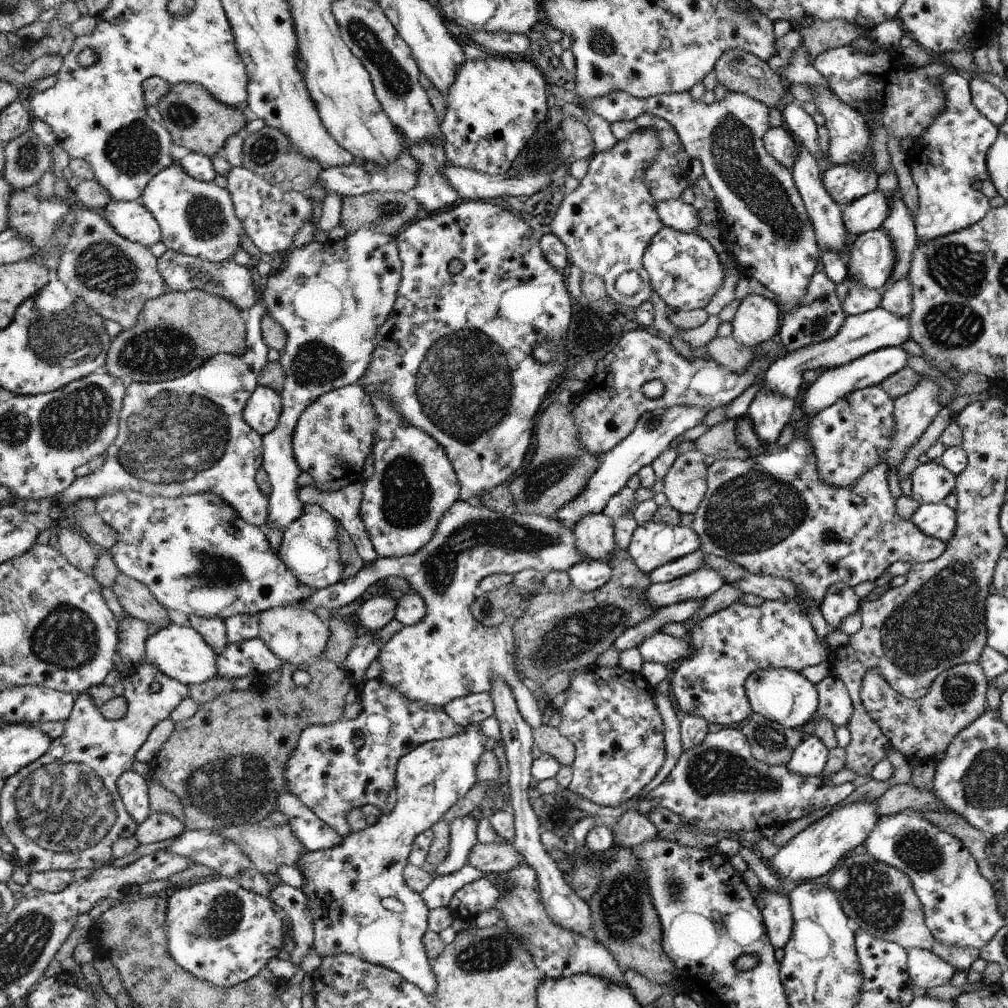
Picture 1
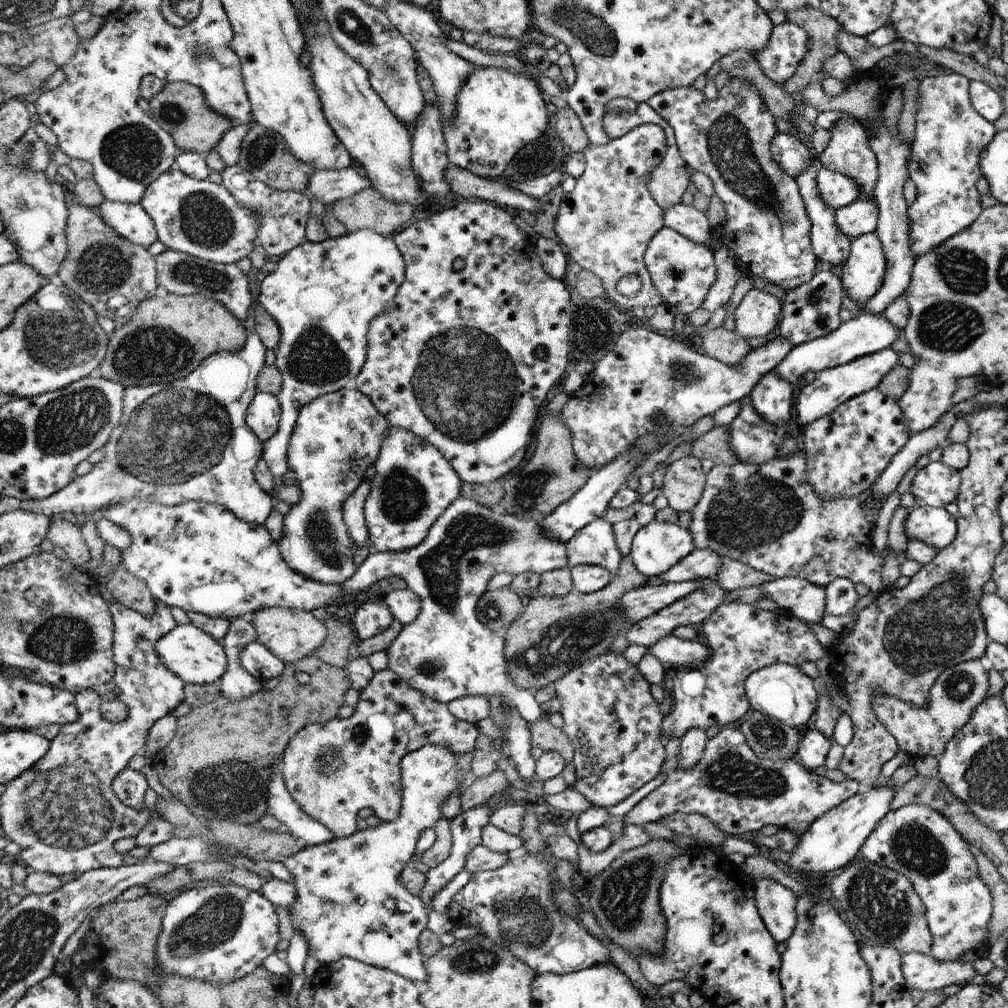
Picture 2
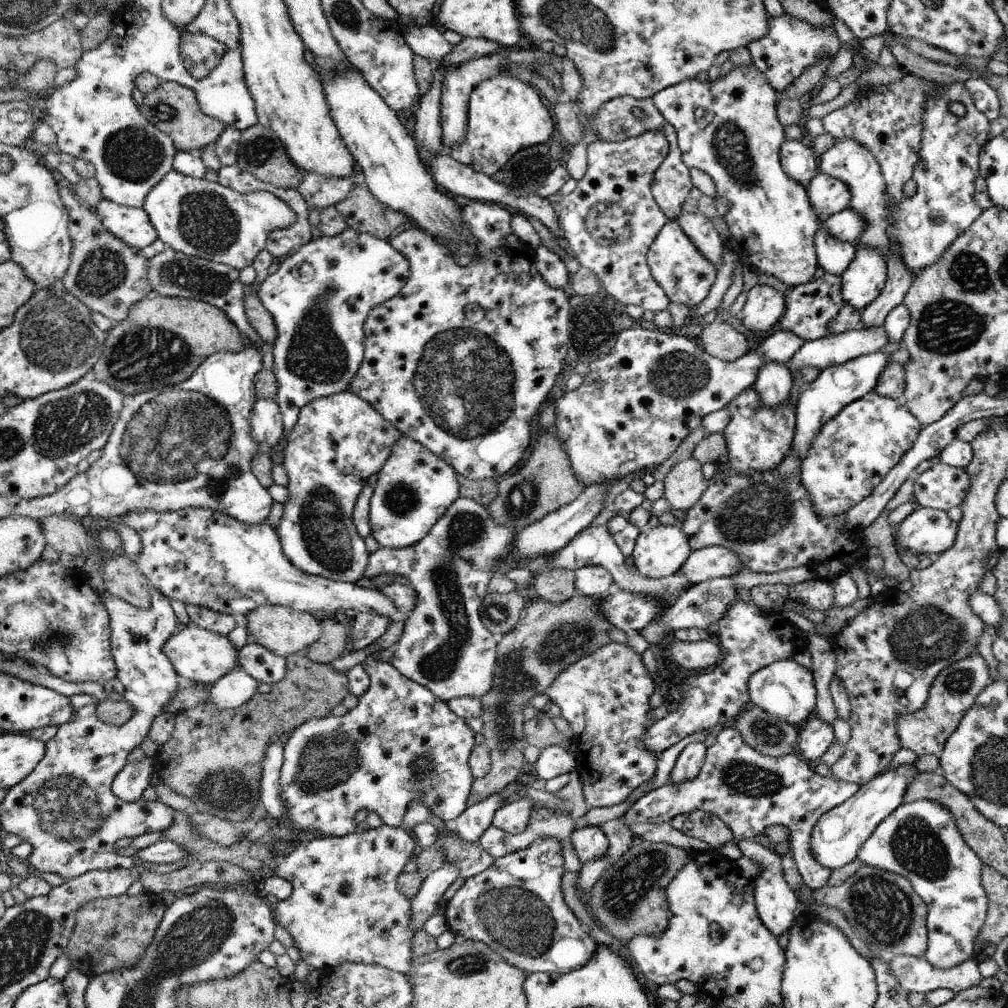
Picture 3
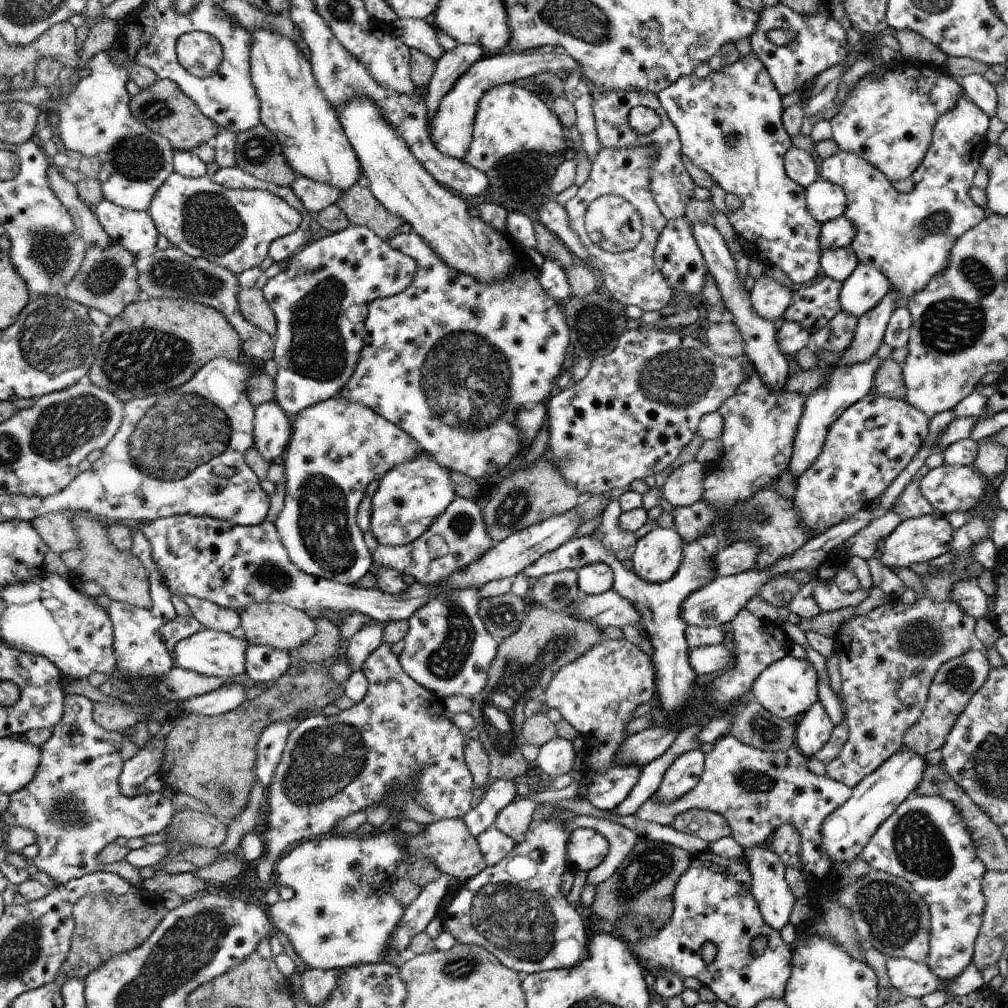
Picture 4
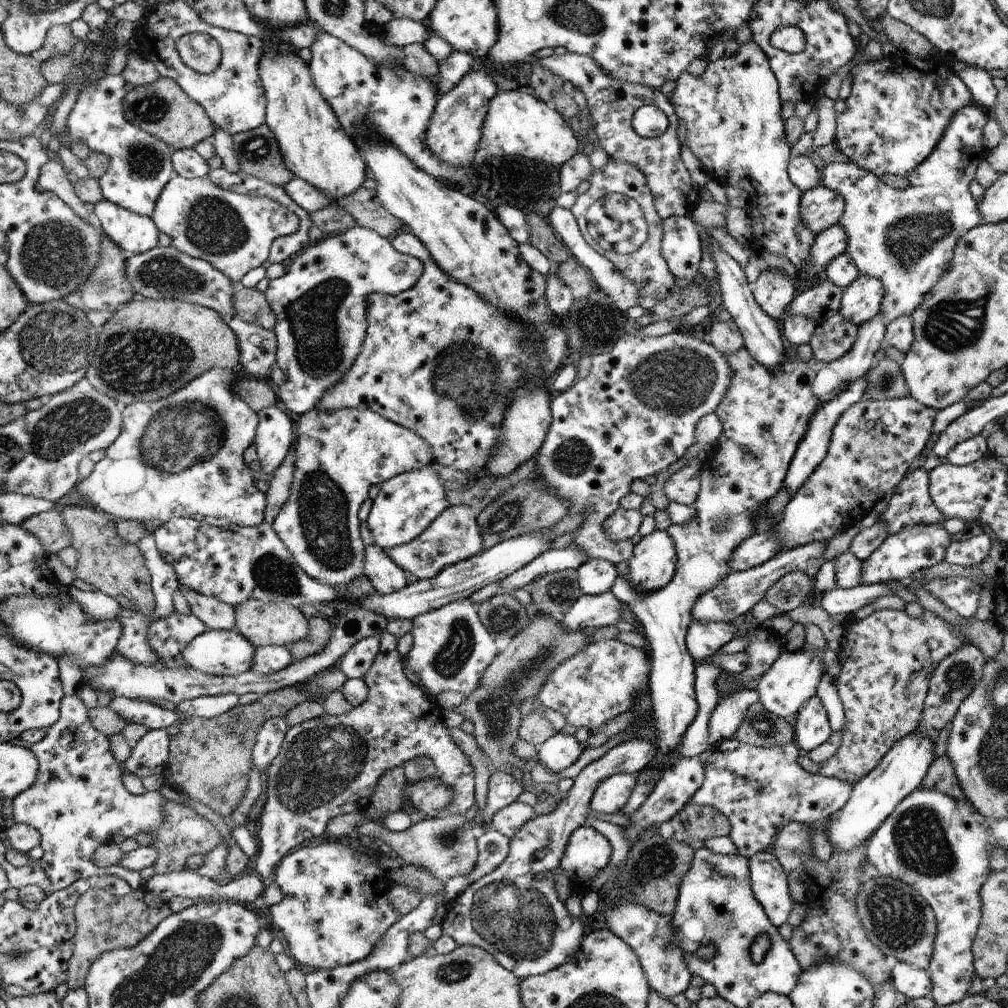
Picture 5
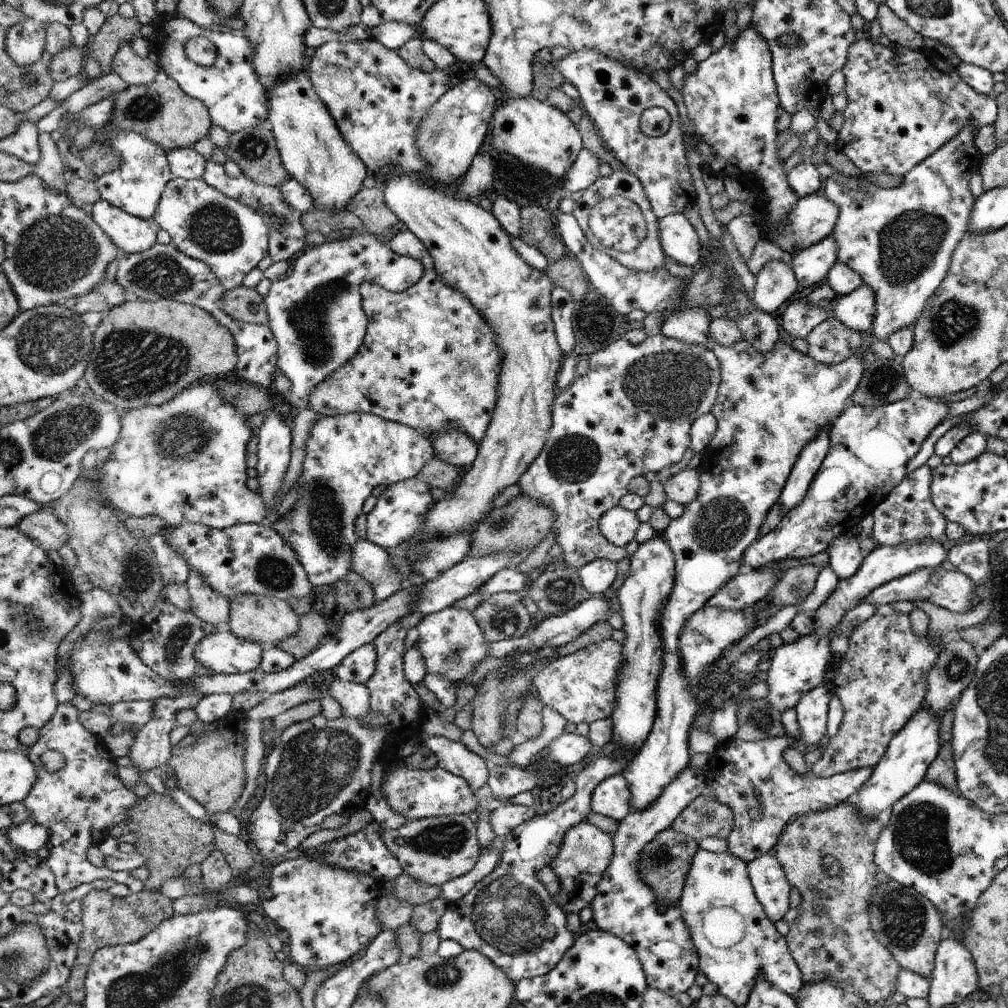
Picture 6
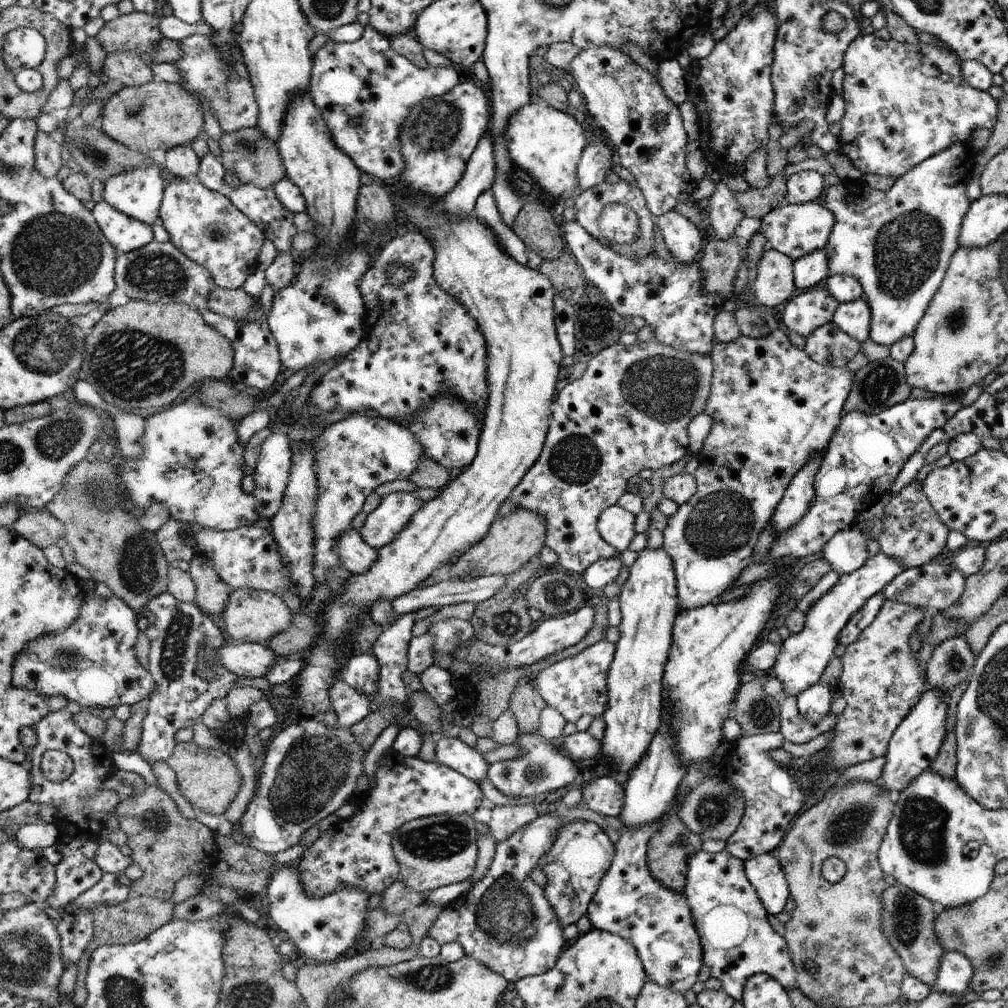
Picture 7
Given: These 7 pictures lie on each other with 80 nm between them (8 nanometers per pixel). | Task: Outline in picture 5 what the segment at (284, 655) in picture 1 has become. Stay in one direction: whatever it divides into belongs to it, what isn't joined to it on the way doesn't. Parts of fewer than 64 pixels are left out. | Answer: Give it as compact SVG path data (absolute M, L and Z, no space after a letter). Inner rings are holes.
M248 599L235 606L235 628L243 637L247 637L255 648L268 645L284 645L295 643L308 636L310 622L300 612L298 607L277 602L264 602Z

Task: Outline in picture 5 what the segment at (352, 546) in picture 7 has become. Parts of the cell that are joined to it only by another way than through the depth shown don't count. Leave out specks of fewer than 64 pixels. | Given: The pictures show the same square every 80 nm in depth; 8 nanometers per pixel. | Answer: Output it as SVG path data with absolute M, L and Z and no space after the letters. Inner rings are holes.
M368 545L366 550L366 564L363 574L368 576L376 593L389 595L408 585L405 570L402 570L387 553L378 545Z

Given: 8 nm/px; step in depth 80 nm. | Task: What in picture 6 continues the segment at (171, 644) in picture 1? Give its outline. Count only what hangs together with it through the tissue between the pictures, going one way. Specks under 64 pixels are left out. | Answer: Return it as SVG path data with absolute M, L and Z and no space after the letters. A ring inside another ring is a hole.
M221 628L205 637L195 649L195 659L216 675L256 671L261 666L263 655L258 643L241 639L230 630Z

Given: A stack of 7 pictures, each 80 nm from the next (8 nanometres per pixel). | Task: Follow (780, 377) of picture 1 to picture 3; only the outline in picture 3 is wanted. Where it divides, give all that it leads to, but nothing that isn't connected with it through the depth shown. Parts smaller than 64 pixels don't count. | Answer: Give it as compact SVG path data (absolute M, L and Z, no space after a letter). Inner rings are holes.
M854 327L843 334L824 336L806 341L798 352L785 365L791 372L803 366L813 366L823 371L825 368L839 365L860 355L879 351L888 343L885 328Z

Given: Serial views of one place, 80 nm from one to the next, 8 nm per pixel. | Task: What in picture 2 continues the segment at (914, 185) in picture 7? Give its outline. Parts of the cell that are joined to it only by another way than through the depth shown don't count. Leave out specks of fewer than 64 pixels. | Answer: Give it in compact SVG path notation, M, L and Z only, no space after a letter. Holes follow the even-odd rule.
M946 72L925 78L919 86L919 109L911 146L910 178L917 188L914 202L907 206L909 247L914 260L927 255L933 248L968 228L983 211L976 182L983 176L979 160L984 147L994 138L994 123L982 118L971 103L969 79L958 73ZM853 116L844 119L833 129L830 129L832 138L825 150L817 155L817 163L828 170L842 173L855 180L860 189L860 198L864 201L874 198L875 187L879 180L879 170L876 155L869 145L869 136L866 128Z

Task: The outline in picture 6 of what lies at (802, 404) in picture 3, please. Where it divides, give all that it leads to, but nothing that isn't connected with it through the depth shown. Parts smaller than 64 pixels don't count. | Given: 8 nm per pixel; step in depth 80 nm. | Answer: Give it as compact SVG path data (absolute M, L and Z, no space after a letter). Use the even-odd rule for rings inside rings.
M827 427L822 433L819 433L815 440L811 441L804 448L804 452L800 454L800 459L795 464L787 484L783 488L782 498L779 499L784 514L805 499L810 484L812 484L812 479L816 476L820 465L828 454L830 428Z

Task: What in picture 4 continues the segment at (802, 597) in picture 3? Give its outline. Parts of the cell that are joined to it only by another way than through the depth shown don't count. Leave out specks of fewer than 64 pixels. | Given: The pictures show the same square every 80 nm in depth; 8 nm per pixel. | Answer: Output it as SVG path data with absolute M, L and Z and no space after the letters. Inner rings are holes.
M830 579L829 581L818 580L812 595L821 611L830 612L858 606L862 600L868 598L869 591L870 589L859 586L853 591L846 592L840 590L833 579Z

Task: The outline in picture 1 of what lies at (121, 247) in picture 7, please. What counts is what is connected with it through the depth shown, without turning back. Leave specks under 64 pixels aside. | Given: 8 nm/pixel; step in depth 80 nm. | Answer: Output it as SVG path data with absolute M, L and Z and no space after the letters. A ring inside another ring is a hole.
M111 200L101 213L120 236L132 242L150 248L162 240L157 220L142 202Z

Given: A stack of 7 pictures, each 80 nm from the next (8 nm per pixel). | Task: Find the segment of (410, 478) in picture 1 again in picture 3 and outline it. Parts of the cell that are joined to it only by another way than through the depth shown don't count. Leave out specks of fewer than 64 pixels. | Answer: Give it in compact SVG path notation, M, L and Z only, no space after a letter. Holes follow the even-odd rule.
M406 435L400 437L392 449L391 458L377 474L378 481L369 502L371 534L380 547L403 549L423 539L460 497L457 474L423 444Z

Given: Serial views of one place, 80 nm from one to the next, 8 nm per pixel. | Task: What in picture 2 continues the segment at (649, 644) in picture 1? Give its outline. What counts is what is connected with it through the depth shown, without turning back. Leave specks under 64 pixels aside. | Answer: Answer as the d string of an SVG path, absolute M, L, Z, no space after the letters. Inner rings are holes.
M674 634L659 640L648 648L648 652L660 662L679 668L700 665L706 662L711 655L711 650L706 643L697 639L694 641L682 640Z

